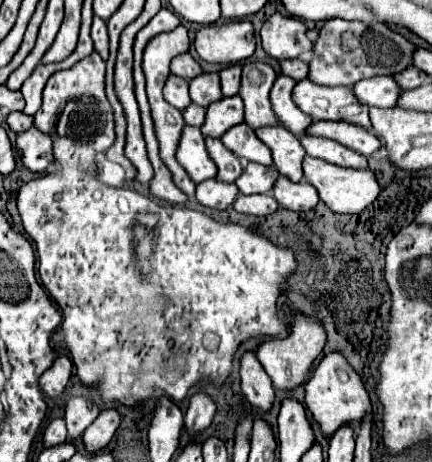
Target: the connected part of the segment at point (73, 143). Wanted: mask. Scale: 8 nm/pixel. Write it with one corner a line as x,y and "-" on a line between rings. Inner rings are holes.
94,51
92,55
88,55
86,59
76,63
72,69
58,71
48,79
48,83
44,87
42,107
34,115
34,127
52,137
52,141
54,141
54,161
60,165
60,169
56,173
48,173
44,177
32,179
26,185
22,185
22,189
18,191
18,197
16,197
18,213
22,217
24,231
36,243
36,253
38,253
38,263
40,263
38,273
42,277
42,283
44,283
46,291
54,297
56,305
62,309
64,319
62,319
62,325
58,327
58,331
52,337
54,345
68,349
70,359
74,361
74,365
76,365
76,361
80,361
80,365
76,365
76,375
80,377
82,385
90,387
90,389
96,389
100,393
102,401
118,401
118,403
122,403
130,409
149,399
156,401
158,397
168,397
174,403
178,403
188,395
190,387
194,387
202,381
210,381
210,383
214,383
214,387
222,387
226,383
228,375
232,373
234,353
244,341
254,339
254,337
274,339
274,337
288,335
290,325
278,315
278,311
280,311
278,299
288,291
288,279
296,271
296,259
290,253
290,249
276,247
266,237
260,237
260,235
256,235
256,233
252,233
252,231
248,231
240,225
218,223
218,221
214,221
212,217
208,217
200,211
192,211
192,209
186,209
186,207
174,207
174,205
164,207
164,205
158,205
150,197
144,197
136,191
130,191
130,189
126,191
124,187
104,185
96,177
96,155
104,153
114,143
114,113
112,113
110,103
108,103
106,93
104,93
104,73
106,73
106,63
-
154,329
176,329
174,330
176,335
182,335
186,332
189,334
188,341
182,347
172,347
168,331
156,331

